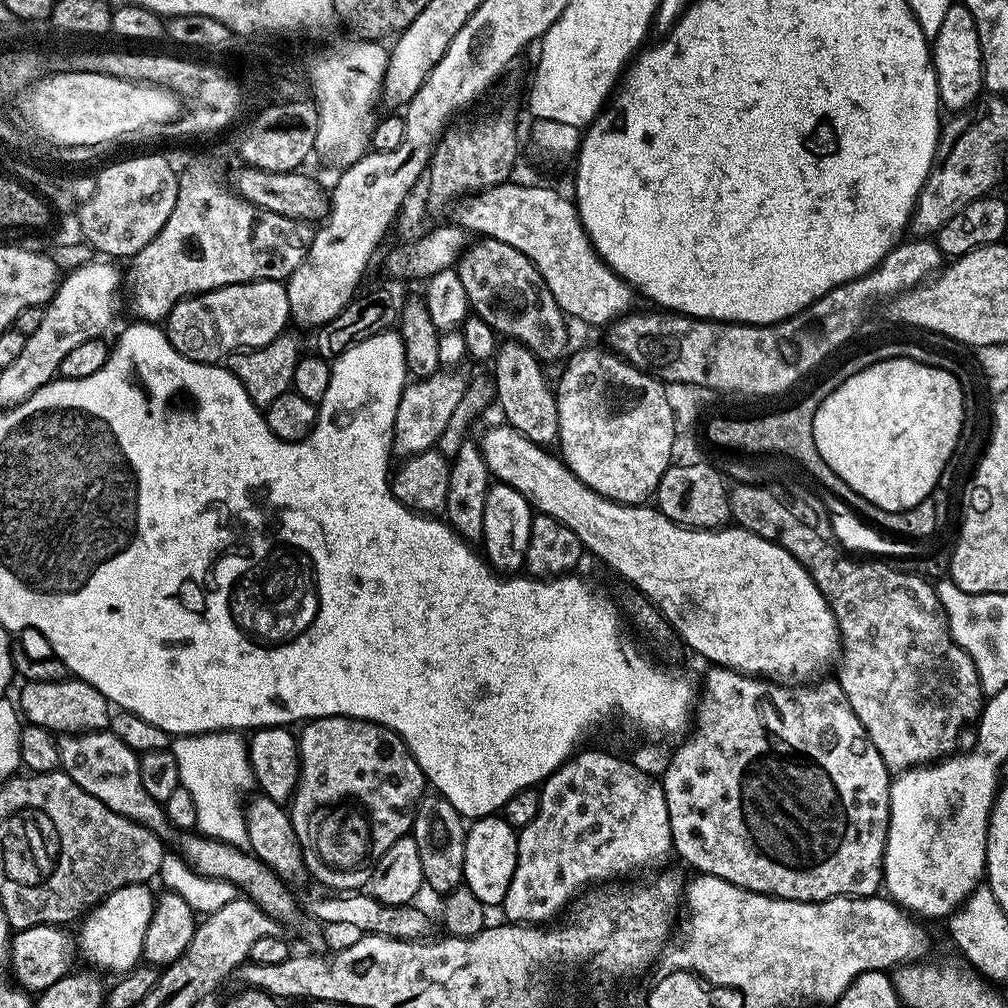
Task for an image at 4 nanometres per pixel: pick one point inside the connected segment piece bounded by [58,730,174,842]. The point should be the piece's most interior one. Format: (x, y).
(99, 762)

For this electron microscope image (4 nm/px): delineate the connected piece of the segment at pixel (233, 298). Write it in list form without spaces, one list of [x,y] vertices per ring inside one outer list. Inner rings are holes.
[[[251,280],[245,284],[231,284],[225,288],[216,288],[212,292],[202,292],[198,296],[178,302],[170,310],[166,321],[168,341],[186,358],[203,364],[220,362],[232,352],[261,348],[278,337],[285,335],[290,324],[290,302],[288,289],[278,280]]]

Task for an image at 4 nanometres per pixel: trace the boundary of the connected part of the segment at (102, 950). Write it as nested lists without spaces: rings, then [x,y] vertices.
[[[131,884],[114,890],[83,917],[78,936],[78,952],[93,969],[105,968],[108,972],[131,972],[141,963],[146,942],[146,926],[150,926],[156,912],[156,896],[148,884]]]

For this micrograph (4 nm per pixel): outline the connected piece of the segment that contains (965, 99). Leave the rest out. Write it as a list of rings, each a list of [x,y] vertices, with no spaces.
[[[954,2],[942,18],[942,30],[934,37],[930,51],[936,70],[936,85],[940,102],[949,113],[969,108],[981,95],[984,88],[984,55],[980,53],[980,39],[974,18],[963,2]]]

